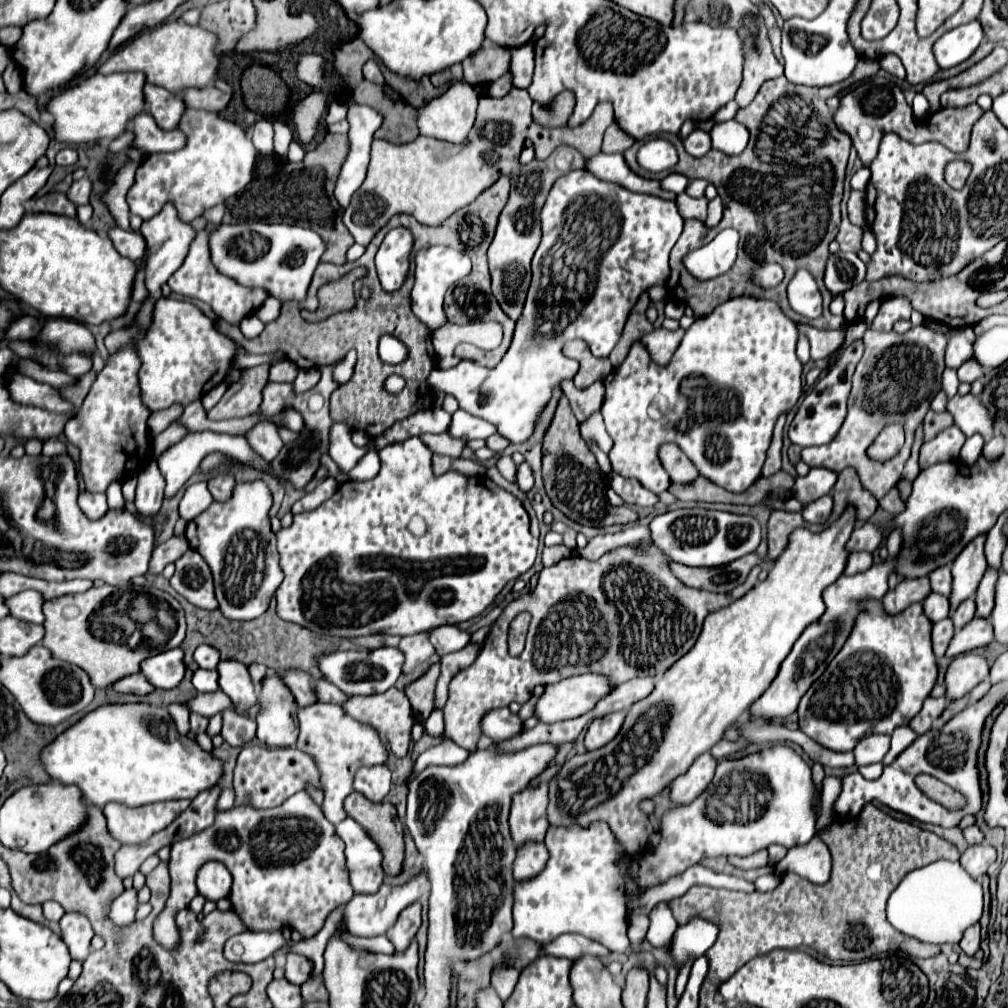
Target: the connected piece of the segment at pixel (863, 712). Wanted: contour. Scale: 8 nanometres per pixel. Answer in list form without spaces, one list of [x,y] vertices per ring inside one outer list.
[[[861,601],[863,611],[857,615],[853,633],[837,657],[829,663],[829,669],[809,687],[799,703],[799,729],[819,745],[831,751],[851,751],[861,737],[871,733],[891,735],[895,727],[907,725],[919,711],[923,701],[931,695],[937,681],[937,661],[931,645],[931,623],[925,617],[923,603],[913,603],[897,615],[883,611],[881,601]]]

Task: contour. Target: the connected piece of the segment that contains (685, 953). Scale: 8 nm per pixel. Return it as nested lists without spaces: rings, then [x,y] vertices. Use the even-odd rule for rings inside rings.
[[[701,915],[691,917],[683,927],[673,935],[673,957],[677,967],[681,967],[687,959],[701,957],[717,939],[719,927],[715,921],[709,921]]]

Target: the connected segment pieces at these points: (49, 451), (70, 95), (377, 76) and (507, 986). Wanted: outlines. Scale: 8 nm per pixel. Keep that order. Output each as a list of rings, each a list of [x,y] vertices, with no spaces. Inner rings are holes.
[[[47,439],[43,441],[43,455],[69,455],[69,447],[61,439]]]
[[[95,73],[85,81],[65,87],[55,97],[49,99],[47,111],[53,115],[53,137],[59,143],[91,143],[97,139],[115,139],[119,137],[127,123],[145,109],[143,101],[143,73],[113,73],[101,75]]]
[[[367,61],[362,67],[362,73],[367,81],[373,81],[373,83],[377,83],[377,85],[381,85],[381,87],[387,85],[387,83],[385,83],[385,77],[383,77],[383,73],[375,61]]]
[[[513,967],[492,971],[491,986],[496,990],[496,993],[499,994],[503,1002],[505,1002],[513,992],[519,975],[520,972]]]

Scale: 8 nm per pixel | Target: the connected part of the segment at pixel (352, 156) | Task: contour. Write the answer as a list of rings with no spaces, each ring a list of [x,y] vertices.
[[[354,104],[348,109],[347,121],[351,125],[349,155],[341,167],[341,173],[335,185],[335,199],[341,205],[341,209],[347,209],[351,195],[359,189],[359,185],[365,179],[373,133],[381,127],[383,117],[371,107]]]

